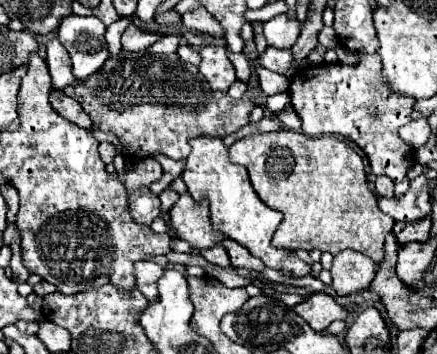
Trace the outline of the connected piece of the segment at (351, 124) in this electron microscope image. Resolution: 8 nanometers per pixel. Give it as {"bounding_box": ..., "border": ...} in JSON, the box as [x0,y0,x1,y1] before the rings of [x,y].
{"bounding_box":[289,56,415,182],"border":[[[361,56],[361,60],[353,66],[307,66],[293,76],[289,98],[291,106],[303,120],[303,132],[307,136],[339,134],[353,140],[369,158],[371,172],[375,176],[385,174],[393,182],[401,182],[407,170],[415,164],[415,150],[397,134],[399,126],[409,124],[415,100],[407,96],[395,96],[395,92],[383,84],[379,56]]]}

